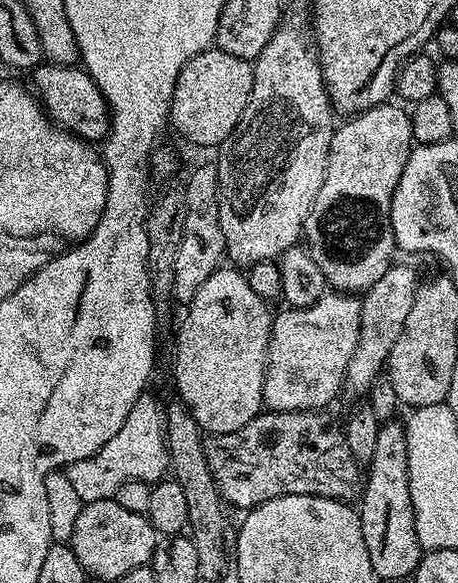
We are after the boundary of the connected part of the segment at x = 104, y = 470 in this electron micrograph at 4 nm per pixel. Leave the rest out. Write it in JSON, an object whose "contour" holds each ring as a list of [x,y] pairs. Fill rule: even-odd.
{"contour":[[[146,392],[135,400],[127,418],[123,420],[122,427],[107,440],[107,444],[99,452],[66,467],[65,473],[83,504],[114,497],[123,484],[129,482],[153,484],[166,475],[169,465],[163,418],[161,408],[158,408],[151,394]]]}

